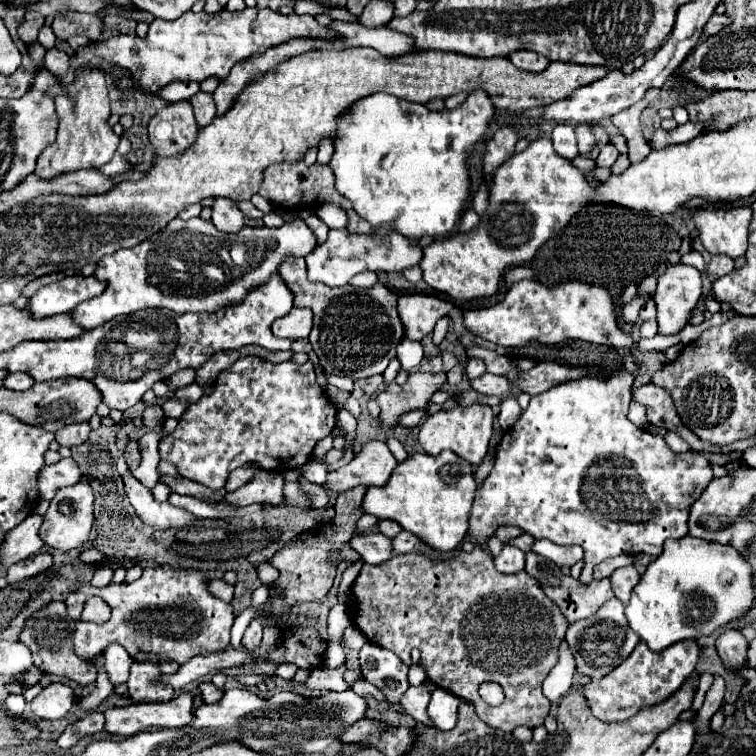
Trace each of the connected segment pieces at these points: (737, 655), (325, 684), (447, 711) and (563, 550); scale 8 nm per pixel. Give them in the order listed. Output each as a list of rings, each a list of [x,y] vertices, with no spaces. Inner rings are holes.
[[[727,629],[717,637],[717,653],[723,659],[725,667],[739,667],[739,665],[747,665],[747,651],[749,643],[741,631],[735,629]]]
[[[343,663],[341,667],[337,669],[329,669],[329,667],[323,667],[323,669],[317,669],[315,673],[311,673],[311,677],[305,681],[307,687],[311,689],[327,689],[327,691],[345,691],[349,685],[345,681],[345,669],[347,669],[347,663]]]
[[[437,687],[431,693],[431,701],[429,701],[429,707],[427,707],[429,719],[433,721],[433,725],[437,729],[449,731],[457,723],[457,705],[459,705],[457,695],[453,695],[447,689]]]
[[[547,539],[535,541],[533,551],[539,553],[539,555],[543,555],[543,557],[547,557],[547,559],[551,559],[551,561],[555,561],[559,567],[563,567],[563,565],[571,567],[571,565],[575,565],[577,561],[583,559],[583,547],[579,547],[579,545],[559,547],[559,545],[555,545],[555,543],[547,541]]]

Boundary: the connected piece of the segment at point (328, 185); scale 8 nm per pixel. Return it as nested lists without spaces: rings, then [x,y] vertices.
[[[303,159],[299,161],[281,161],[281,163],[273,163],[265,169],[263,173],[263,185],[259,189],[259,195],[265,197],[269,203],[273,203],[275,207],[281,207],[281,209],[287,209],[287,211],[301,211],[303,205],[323,205],[323,203],[335,203],[339,207],[345,209],[349,221],[347,221],[347,231],[351,235],[371,235],[373,233],[373,227],[367,225],[365,219],[361,219],[351,203],[347,199],[343,199],[337,191],[335,191],[335,185],[333,185],[333,171],[329,165],[321,165],[321,163],[313,163],[313,165],[305,165]]]

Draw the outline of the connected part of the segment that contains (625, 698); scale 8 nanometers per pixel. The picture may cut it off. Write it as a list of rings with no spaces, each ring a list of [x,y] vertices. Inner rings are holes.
[[[693,639],[677,641],[675,645],[663,651],[651,651],[643,641],[633,649],[633,653],[623,661],[623,665],[615,667],[601,681],[591,681],[581,687],[583,697],[587,699],[591,713],[601,721],[625,721],[637,715],[643,707],[659,705],[667,701],[683,683],[691,677],[699,661],[699,647]]]

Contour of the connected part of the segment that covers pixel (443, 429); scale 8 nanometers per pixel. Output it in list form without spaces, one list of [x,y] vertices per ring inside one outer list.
[[[469,405],[469,407],[453,407],[449,411],[439,411],[429,415],[419,429],[419,443],[429,455],[439,455],[441,451],[449,449],[477,467],[489,447],[489,439],[493,433],[493,411],[489,405]]]

